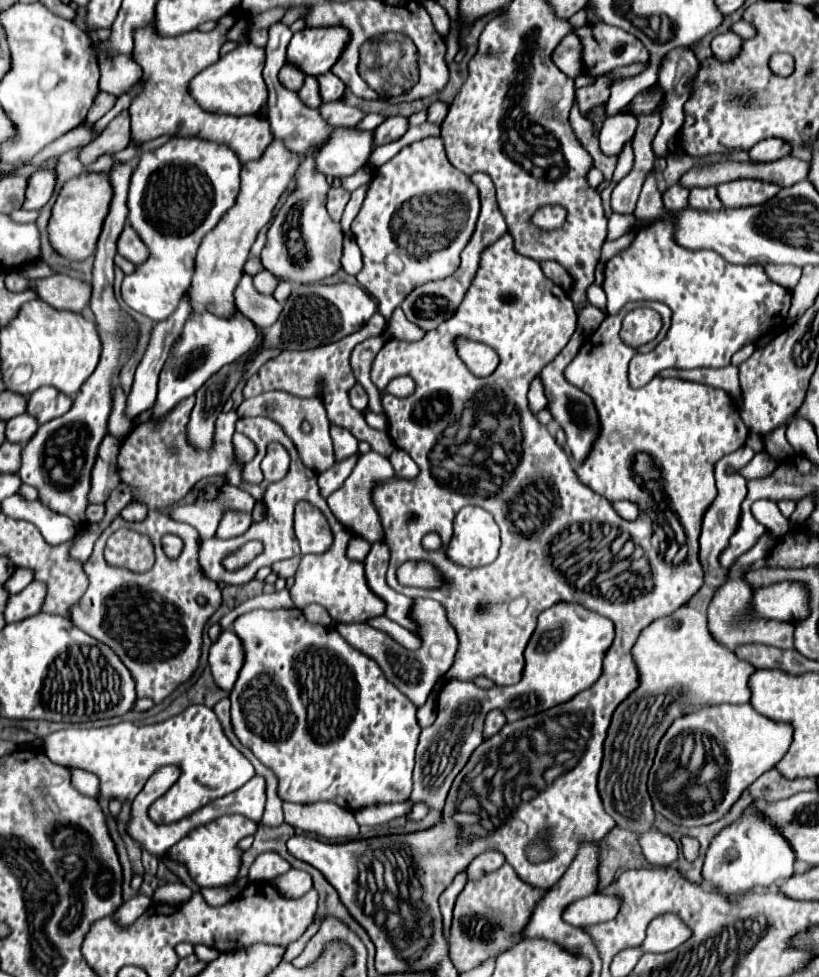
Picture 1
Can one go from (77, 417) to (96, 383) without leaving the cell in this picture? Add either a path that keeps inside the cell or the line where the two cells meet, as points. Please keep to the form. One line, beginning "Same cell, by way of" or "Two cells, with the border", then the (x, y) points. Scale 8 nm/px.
Same cell, by way of (78, 413)

